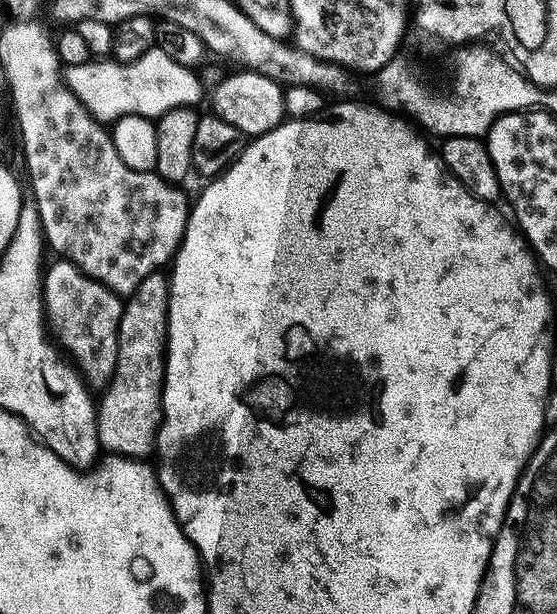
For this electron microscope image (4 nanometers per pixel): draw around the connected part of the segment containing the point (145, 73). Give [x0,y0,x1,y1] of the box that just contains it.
[64,45,204,125]

